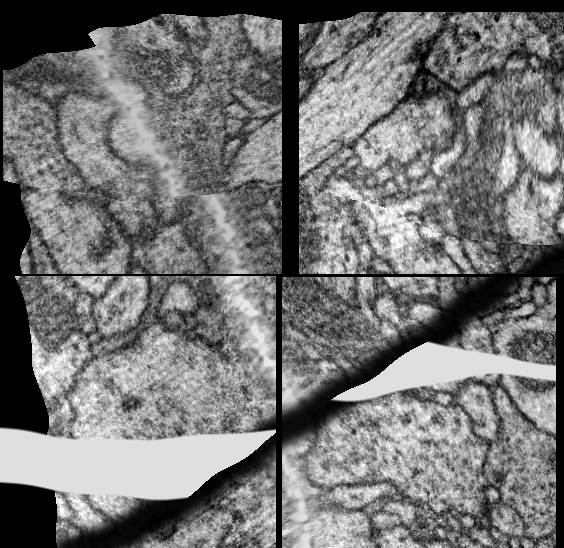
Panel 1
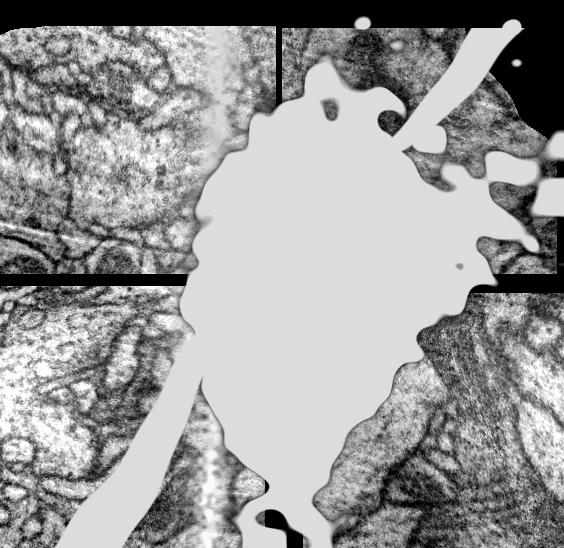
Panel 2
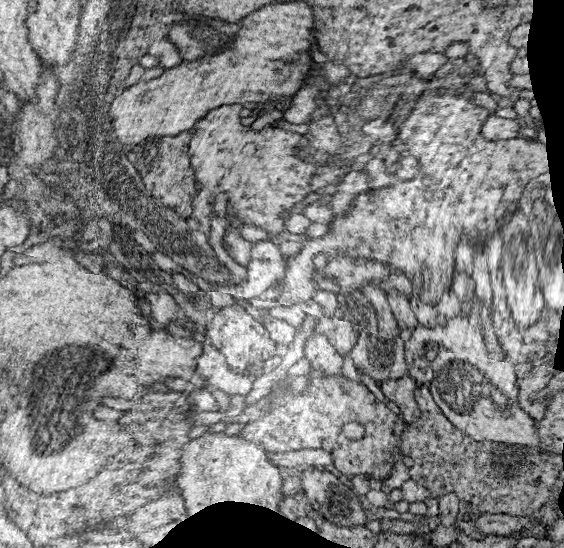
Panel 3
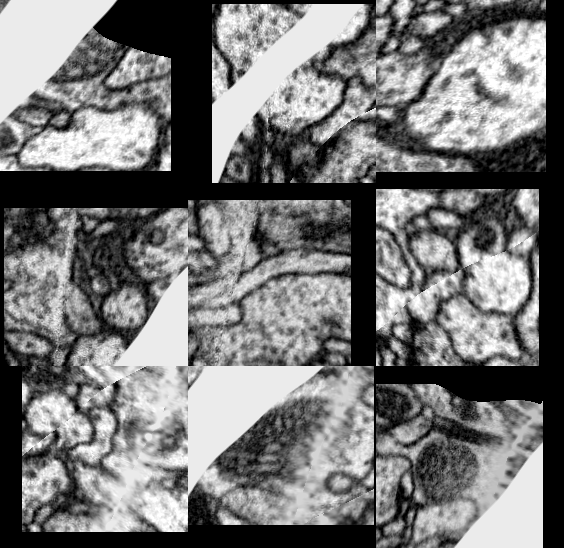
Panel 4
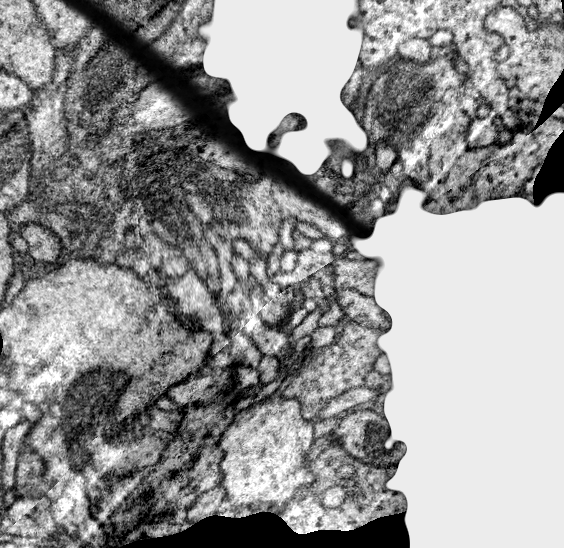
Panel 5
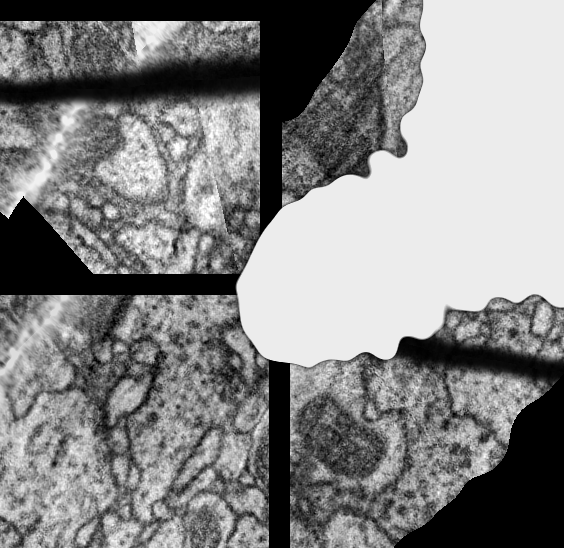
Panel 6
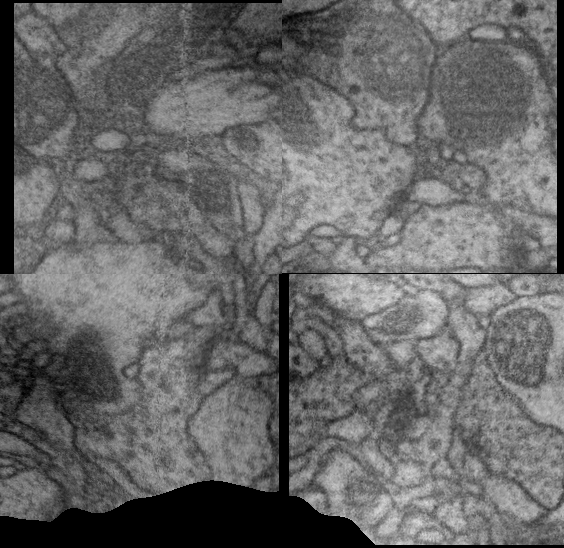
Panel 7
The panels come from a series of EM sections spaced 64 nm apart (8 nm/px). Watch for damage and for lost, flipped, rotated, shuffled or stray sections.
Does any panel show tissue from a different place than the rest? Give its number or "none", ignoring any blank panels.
4

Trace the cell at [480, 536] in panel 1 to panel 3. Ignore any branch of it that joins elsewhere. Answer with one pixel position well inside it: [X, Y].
[378, 499]

